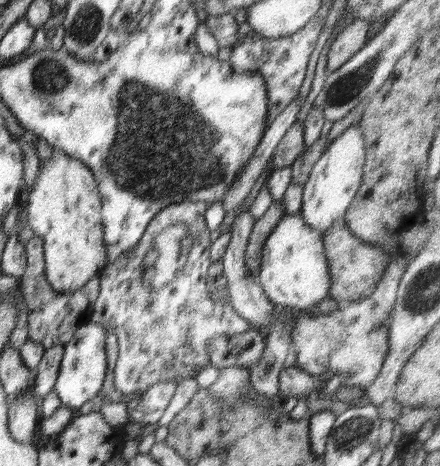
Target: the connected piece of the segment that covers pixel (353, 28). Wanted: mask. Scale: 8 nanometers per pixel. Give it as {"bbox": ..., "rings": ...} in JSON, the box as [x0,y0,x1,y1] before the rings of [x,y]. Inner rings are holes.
{"bbox":[325,20,370,75],"rings":[[[354,20],[338,36],[330,46],[325,68],[327,75],[342,67],[355,53],[358,53],[368,41],[370,31],[369,20]]]}

